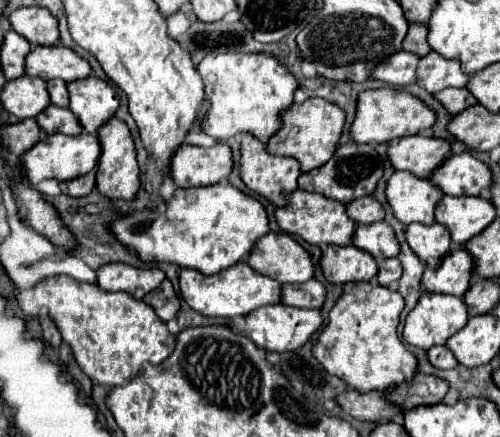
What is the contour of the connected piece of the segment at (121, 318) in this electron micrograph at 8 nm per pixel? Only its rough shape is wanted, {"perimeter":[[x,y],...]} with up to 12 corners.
{"perimeter":[[70,276],[16,290],[78,366],[124,386],[176,348],[152,306]]}

